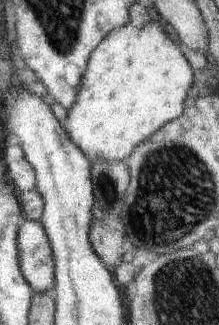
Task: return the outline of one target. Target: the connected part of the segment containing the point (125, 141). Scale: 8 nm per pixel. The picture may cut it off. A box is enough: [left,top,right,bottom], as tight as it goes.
[63,20,194,161]

